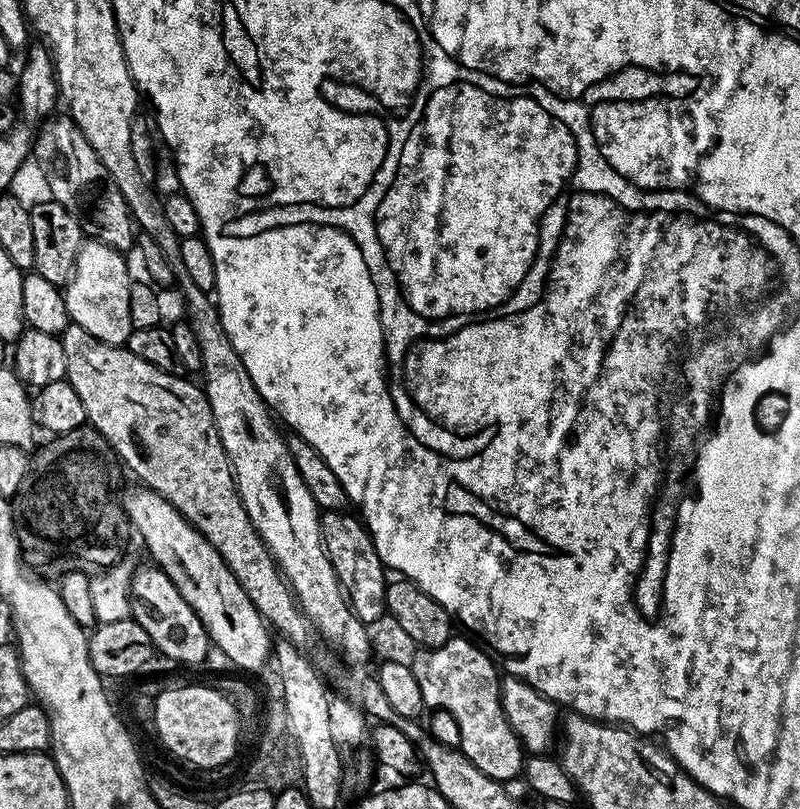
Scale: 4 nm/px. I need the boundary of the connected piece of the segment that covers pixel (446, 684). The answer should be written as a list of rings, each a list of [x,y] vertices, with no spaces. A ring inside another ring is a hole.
[[[453,638],[442,646],[426,648],[417,653],[416,657],[411,657],[410,663],[414,678],[418,678],[418,690],[422,692],[425,709],[441,708],[454,714],[454,722],[458,722],[458,730],[462,734],[459,749],[466,754],[466,758],[470,758],[470,762],[474,762],[474,766],[478,766],[478,770],[482,770],[482,774],[501,782],[509,782],[508,780],[514,779],[515,776],[517,779],[524,771],[526,749],[514,734],[510,722],[506,722],[506,714],[500,705],[501,677],[496,676],[498,668],[492,657],[476,647],[468,638]]]

